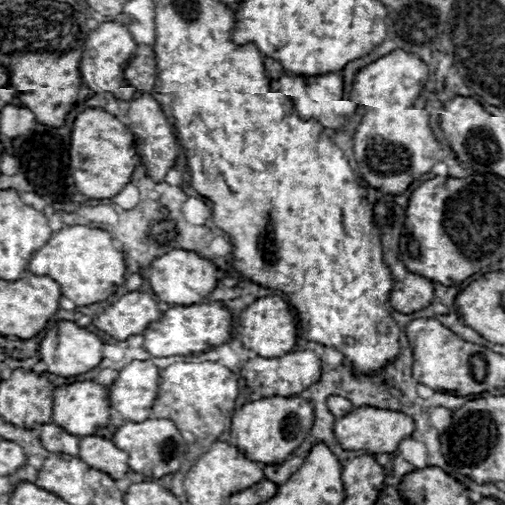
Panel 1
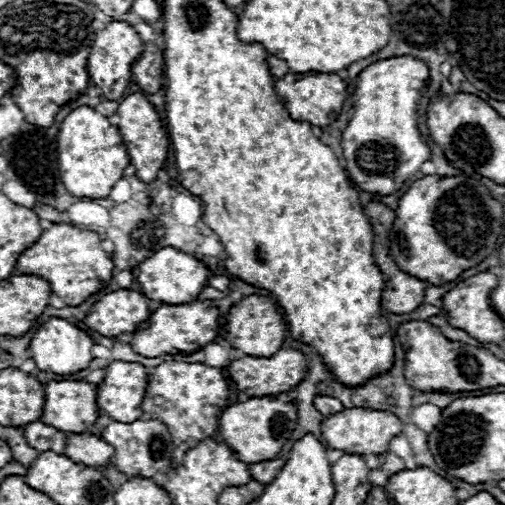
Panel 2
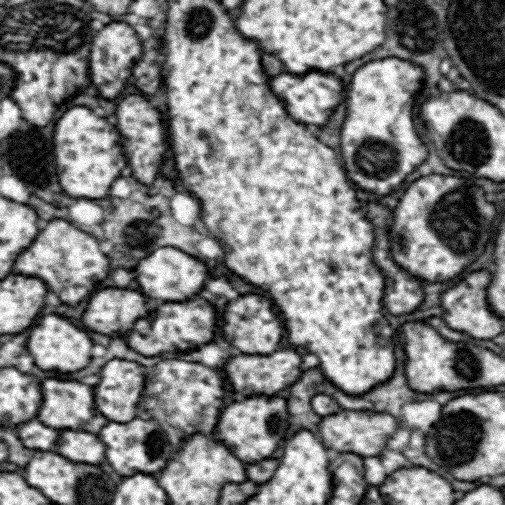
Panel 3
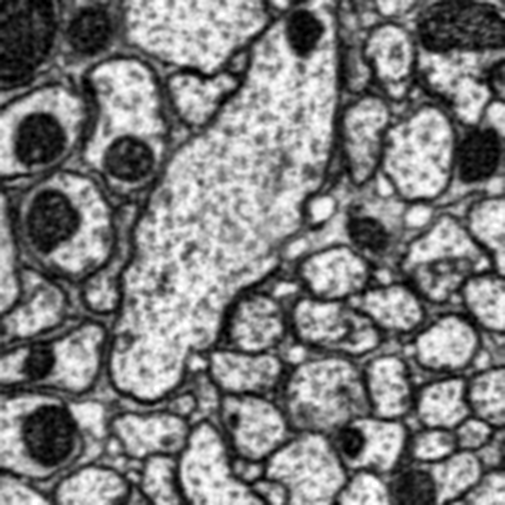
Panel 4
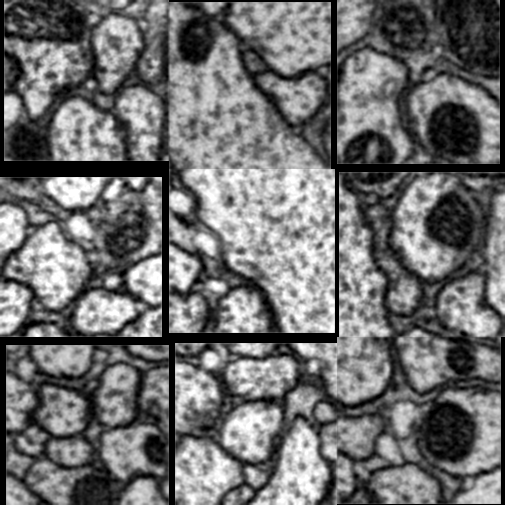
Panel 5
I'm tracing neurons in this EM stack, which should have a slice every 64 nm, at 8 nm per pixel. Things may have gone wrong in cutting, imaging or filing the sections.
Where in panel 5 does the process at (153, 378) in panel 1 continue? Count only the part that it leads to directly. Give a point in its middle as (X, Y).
(115, 404)

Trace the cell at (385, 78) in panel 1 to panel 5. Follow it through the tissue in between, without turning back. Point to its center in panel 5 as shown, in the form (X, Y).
(364, 133)

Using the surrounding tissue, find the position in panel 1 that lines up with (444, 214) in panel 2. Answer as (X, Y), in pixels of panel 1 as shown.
(452, 214)

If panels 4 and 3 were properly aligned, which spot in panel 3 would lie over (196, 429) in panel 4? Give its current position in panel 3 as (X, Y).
(308, 429)

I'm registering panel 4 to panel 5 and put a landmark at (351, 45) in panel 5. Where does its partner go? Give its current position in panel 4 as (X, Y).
(147, 50)

